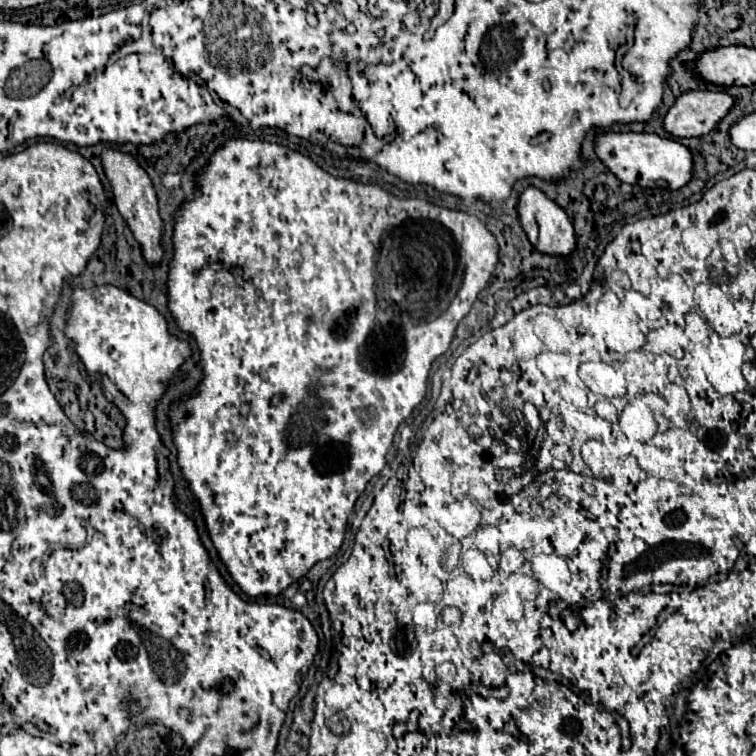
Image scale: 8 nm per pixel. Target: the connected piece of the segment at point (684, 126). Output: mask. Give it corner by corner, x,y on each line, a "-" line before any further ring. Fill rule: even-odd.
690,90
676,98
664,116
664,130
674,138
694,138
708,134
734,106
726,92

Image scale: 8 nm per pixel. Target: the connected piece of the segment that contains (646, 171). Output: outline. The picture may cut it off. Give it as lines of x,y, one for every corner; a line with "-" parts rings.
600,132
594,138
594,152
600,162
622,182
654,188
660,180
668,182
668,188
678,190
690,180
692,154
686,146
672,138
660,138
648,132

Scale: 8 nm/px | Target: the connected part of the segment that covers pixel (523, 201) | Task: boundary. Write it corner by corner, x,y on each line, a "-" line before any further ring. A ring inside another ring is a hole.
526,186
522,190
518,200
518,216
520,216
524,232
528,234
528,240
534,244
536,250
546,254
558,254
558,256
566,256
574,250
576,236
566,212
554,200
550,200
542,190
534,186

